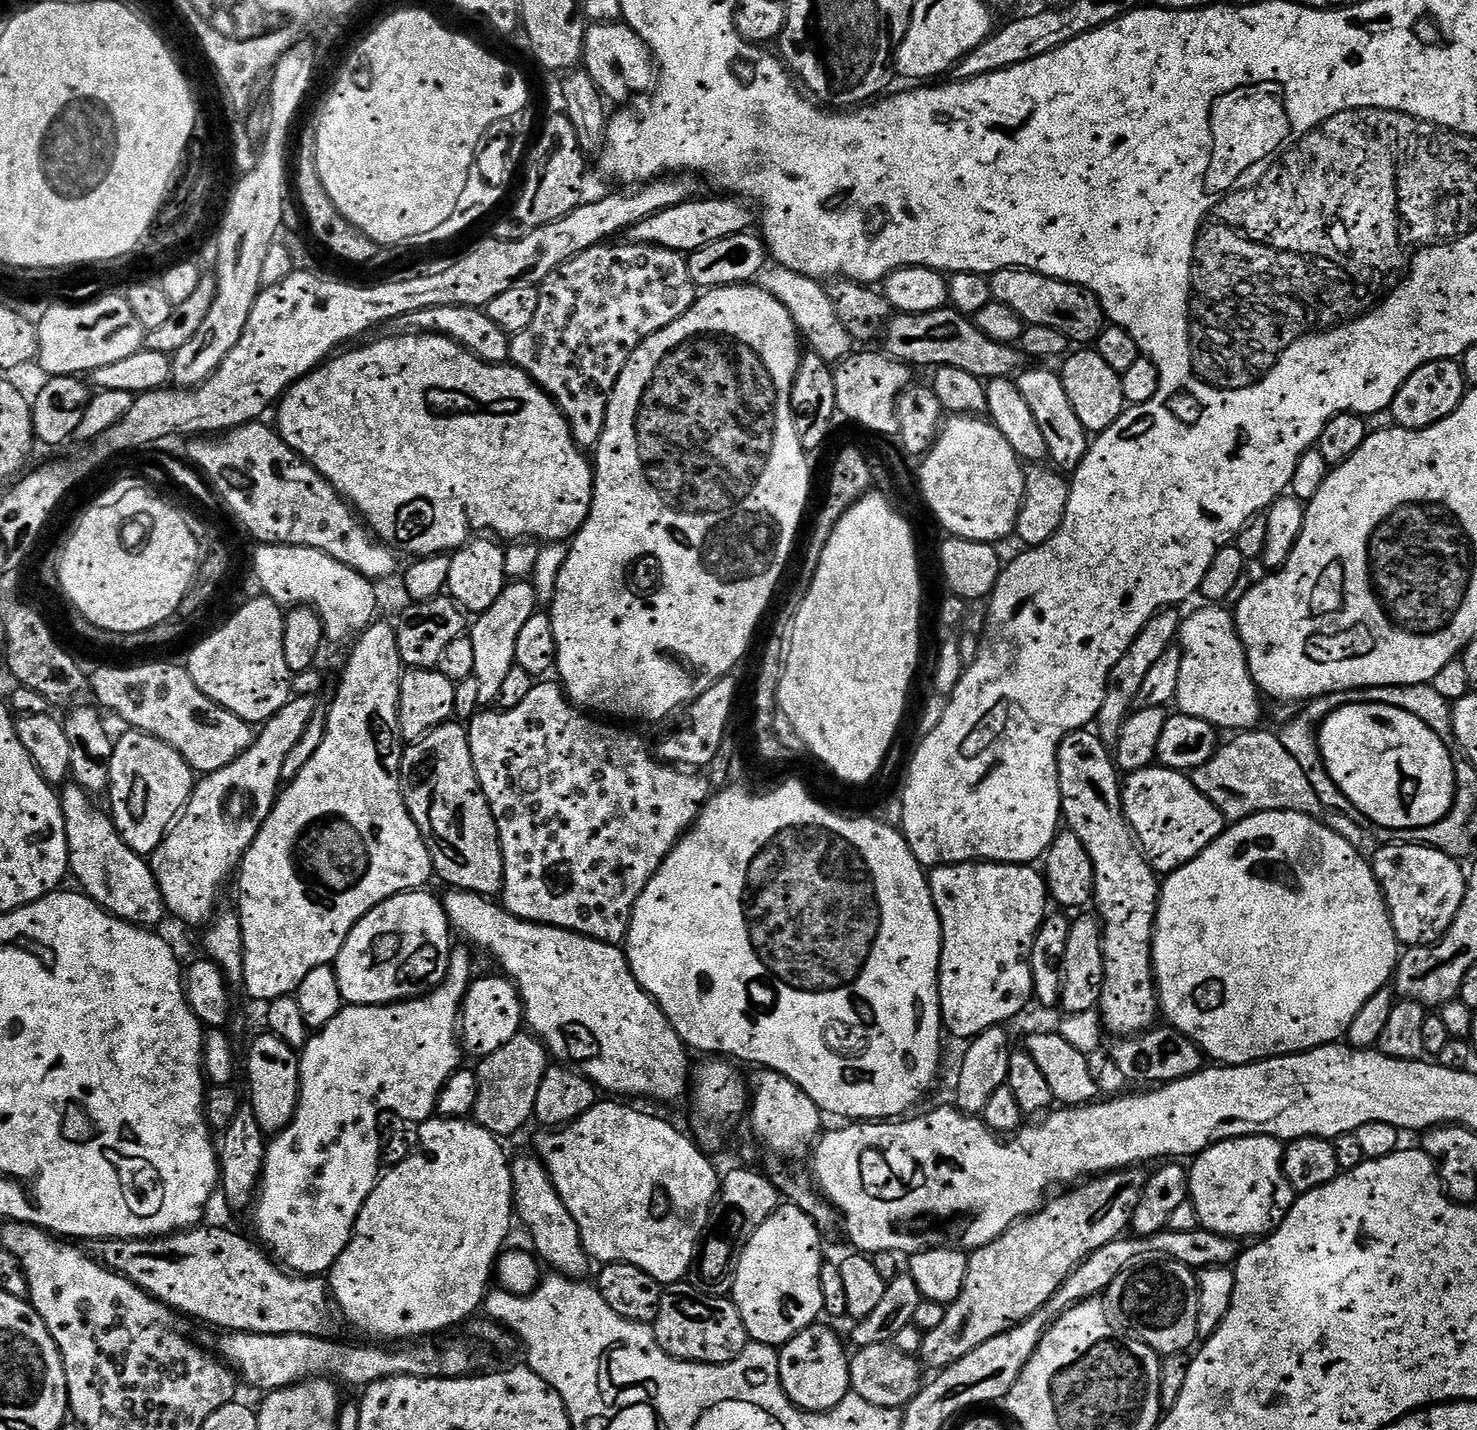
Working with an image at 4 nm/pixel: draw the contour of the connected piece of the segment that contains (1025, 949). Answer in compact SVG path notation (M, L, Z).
M973 862L970 864L941 864L939 868L931 869L928 876L928 889L932 891L934 906L938 910L938 918L942 926L944 944L940 948L940 1019L943 1027L952 1036L957 1036L963 1042L971 1041L972 1037L982 1034L991 1028L1007 1025L1024 1007L1033 1003L1032 971L1030 970L1030 954L1034 946L1034 938L1042 926L1045 916L1050 912L1050 897L1048 886L1043 875L1035 867L1026 864L993 864L991 862Z

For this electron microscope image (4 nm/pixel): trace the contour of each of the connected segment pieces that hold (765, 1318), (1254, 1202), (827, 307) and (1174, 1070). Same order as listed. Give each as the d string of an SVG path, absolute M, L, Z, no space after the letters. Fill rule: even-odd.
M784 1202L743 1241L735 1261L730 1299L748 1331L749 1341L782 1346L821 1319L820 1267L826 1262L818 1226L798 1206Z
M1239 1136L1211 1144L1205 1152L1191 1161L1188 1194L1194 1210L1198 1210L1201 1228L1233 1238L1263 1238L1275 1232L1288 1216L1297 1197L1290 1182L1286 1182L1284 1177L1284 1144L1269 1136Z
M779 265L765 267L756 279L757 287L773 294L788 310L794 318L796 328L799 329L805 343L826 362L837 364L848 355L851 355L854 347L852 336L847 333L845 326L835 313L831 293L821 281L798 274L796 271L786 270Z
M1171 1026L1153 1027L1135 1036L1117 1039L1112 1048L1112 1060L1116 1068L1128 1080L1140 1084L1136 1086L1159 1086L1182 1078L1190 1078L1205 1067L1206 1057L1203 1050L1190 1038L1186 1038Z

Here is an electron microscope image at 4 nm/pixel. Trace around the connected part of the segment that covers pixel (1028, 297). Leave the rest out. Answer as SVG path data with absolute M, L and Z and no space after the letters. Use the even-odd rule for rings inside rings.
M1004 268L1001 272L991 273L990 279L995 303L1010 306L1014 314L1024 319L1025 325L1050 326L1050 330L1058 330L1058 334L1065 336L1073 345L1091 345L1106 327L1106 317L1100 300L1082 286L1065 280L1055 280L1025 268Z

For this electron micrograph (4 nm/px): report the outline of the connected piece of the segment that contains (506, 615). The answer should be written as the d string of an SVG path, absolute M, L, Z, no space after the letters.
M528 582L505 583L502 594L494 601L490 610L479 613L476 620L471 621L470 635L474 646L474 674L478 678L478 698L481 705L488 706L495 701L498 690L502 690L502 682L506 674L516 667L516 651L518 650L518 634L522 626L530 622L530 618L538 611L536 589Z

